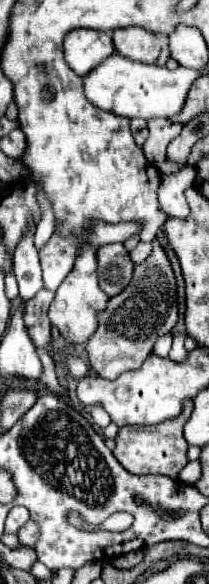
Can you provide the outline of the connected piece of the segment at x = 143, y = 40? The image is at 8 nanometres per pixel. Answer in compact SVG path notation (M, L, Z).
M124 28L124 30L114 30L112 34L116 50L130 60L144 62L144 64L162 64L168 60L168 36L164 34L152 34L142 28Z

